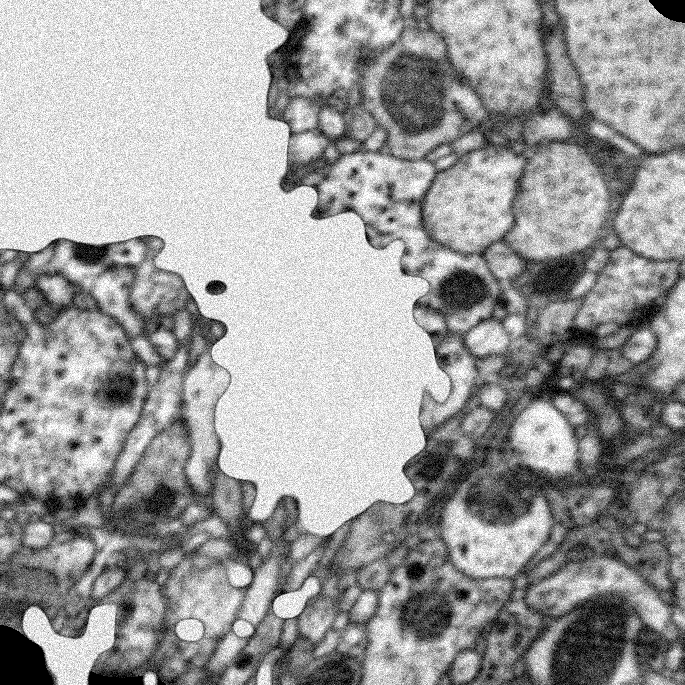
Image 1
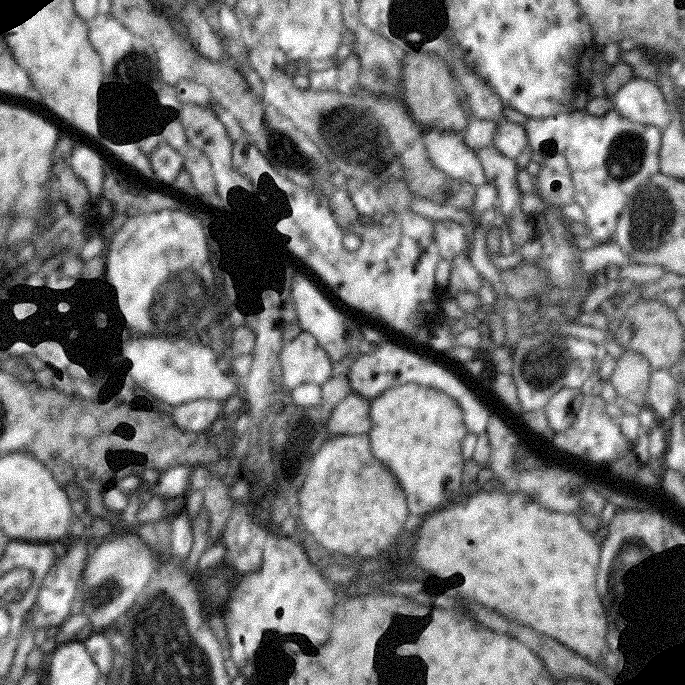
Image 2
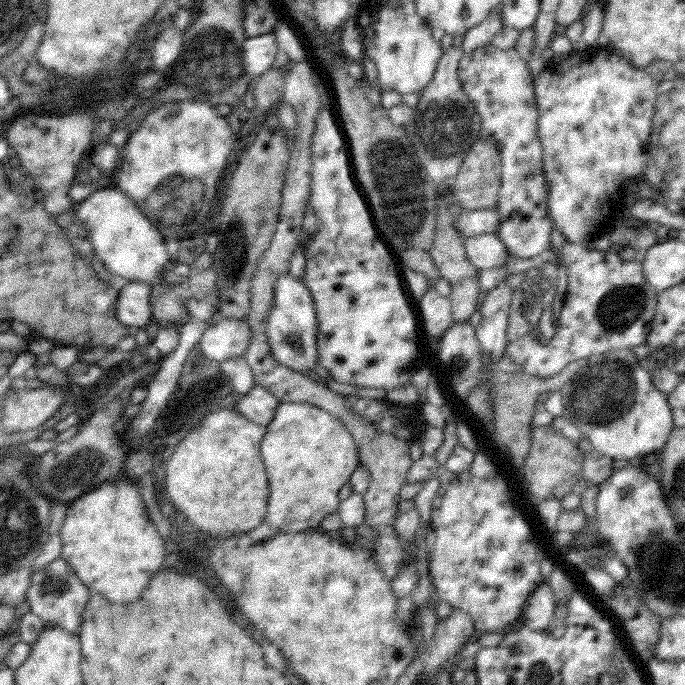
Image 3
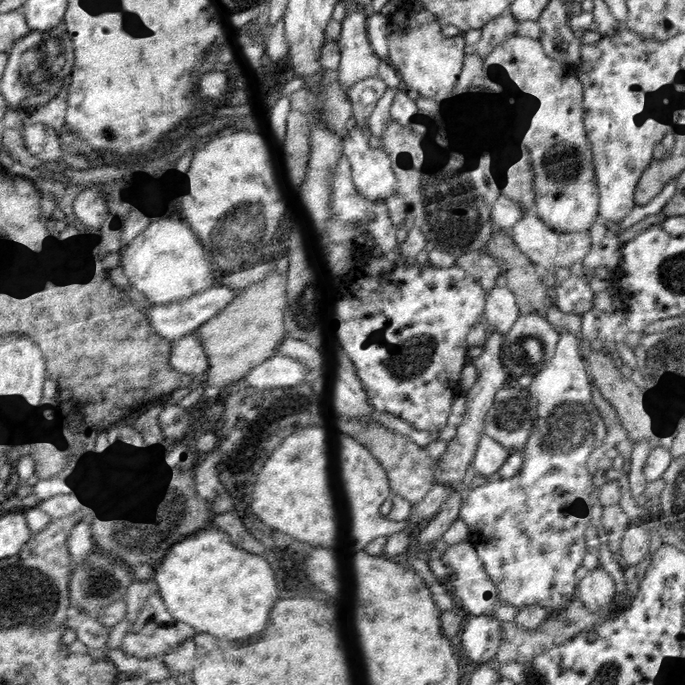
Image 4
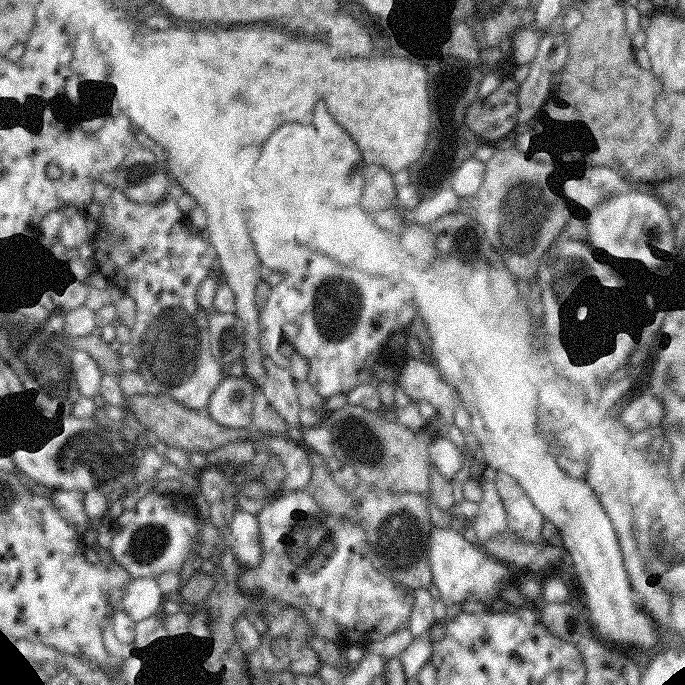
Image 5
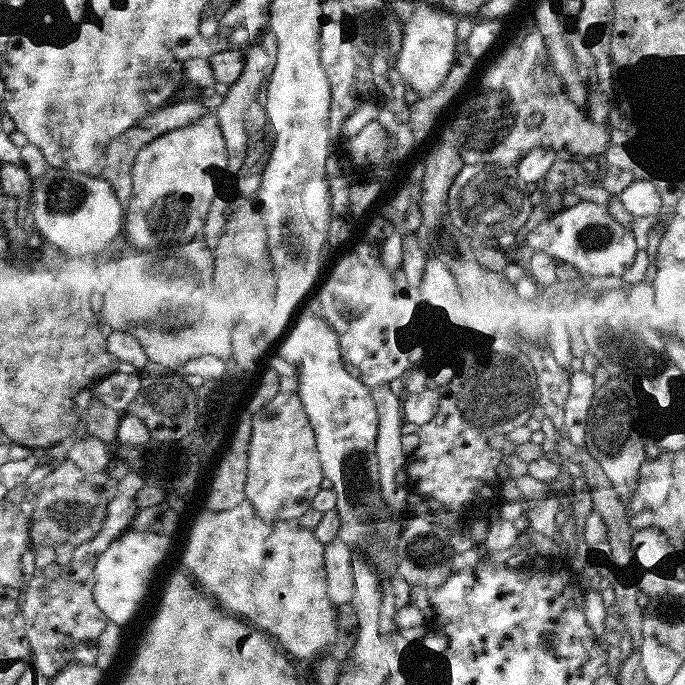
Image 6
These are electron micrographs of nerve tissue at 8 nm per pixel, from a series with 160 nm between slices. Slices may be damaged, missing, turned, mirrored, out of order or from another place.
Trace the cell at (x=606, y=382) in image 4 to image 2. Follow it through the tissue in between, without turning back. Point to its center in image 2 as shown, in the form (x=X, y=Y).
(x=649, y=327)

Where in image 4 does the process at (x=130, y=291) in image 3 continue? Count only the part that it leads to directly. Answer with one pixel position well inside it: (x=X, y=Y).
(x=189, y=357)

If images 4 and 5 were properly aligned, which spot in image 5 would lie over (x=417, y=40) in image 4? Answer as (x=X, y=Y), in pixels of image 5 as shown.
(x=491, y=585)

